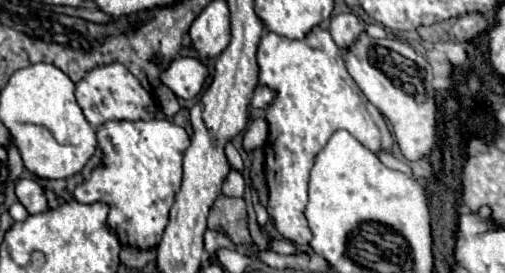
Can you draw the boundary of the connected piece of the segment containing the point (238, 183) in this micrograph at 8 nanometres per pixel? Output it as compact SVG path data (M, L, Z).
M231 168L231 172L227 174L227 178L223 182L223 194L225 196L243 196L245 194L245 180L233 168Z

